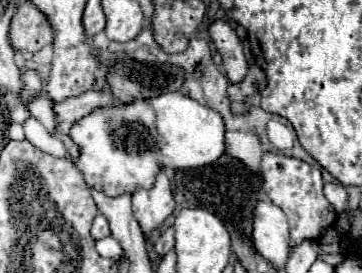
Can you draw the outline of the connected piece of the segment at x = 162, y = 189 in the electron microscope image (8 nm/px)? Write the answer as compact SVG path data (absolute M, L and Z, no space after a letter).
M161 169L155 177L151 189L137 189L133 193L133 213L145 235L163 225L163 221L173 213L175 199L171 191L171 181Z

